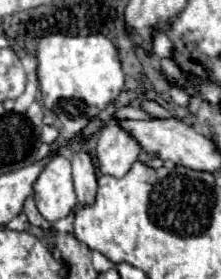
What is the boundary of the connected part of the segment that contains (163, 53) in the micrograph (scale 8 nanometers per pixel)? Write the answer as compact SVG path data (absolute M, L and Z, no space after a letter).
M157 32L157 36L153 36L153 52L159 58L173 58L173 44L163 32Z

